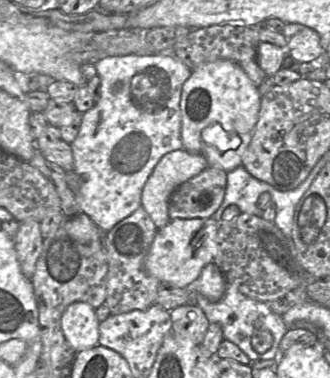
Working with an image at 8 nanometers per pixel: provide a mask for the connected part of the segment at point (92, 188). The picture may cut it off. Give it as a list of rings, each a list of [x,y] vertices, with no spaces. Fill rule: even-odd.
[[[173,53],[107,56],[94,65],[101,79],[101,96],[93,108],[82,113],[78,136],[71,143],[74,172],[80,177],[80,189],[75,199],[80,212],[87,214],[101,230],[108,232],[141,206],[143,187],[161,158],[171,151],[184,148],[180,100],[183,84],[193,70]],[[117,81],[123,82],[123,88],[116,94],[113,93],[113,85]]]

